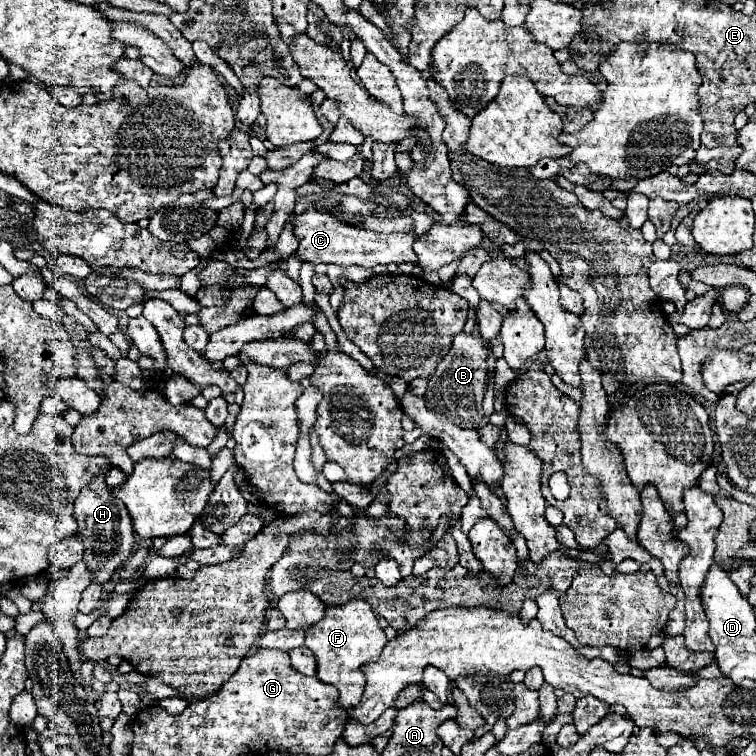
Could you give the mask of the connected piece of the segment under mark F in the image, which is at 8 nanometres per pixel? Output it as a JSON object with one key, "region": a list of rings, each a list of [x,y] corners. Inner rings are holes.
{"region":[[[353,599],[353,601],[349,601],[345,605],[337,605],[337,607],[327,607],[325,617],[321,621],[317,621],[315,625],[311,625],[305,633],[305,647],[309,647],[317,659],[317,677],[339,689],[337,701],[339,701],[339,707],[343,707],[343,709],[353,709],[361,701],[363,687],[365,687],[365,675],[361,673],[361,665],[367,661],[377,661],[385,643],[387,643],[385,633],[377,623],[377,617],[375,617],[371,605],[361,599]]]}

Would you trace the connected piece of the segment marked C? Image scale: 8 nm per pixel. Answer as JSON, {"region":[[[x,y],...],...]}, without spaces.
{"region":[[[307,209],[307,213],[301,215],[291,215],[291,223],[295,227],[295,235],[299,239],[299,249],[297,253],[301,255],[303,261],[309,263],[335,263],[341,267],[349,265],[359,265],[365,269],[373,269],[379,263],[411,263],[419,267],[419,261],[413,251],[415,243],[415,233],[375,233],[363,227],[355,227],[349,223],[341,223],[331,219],[331,215],[317,211],[317,209]]]}

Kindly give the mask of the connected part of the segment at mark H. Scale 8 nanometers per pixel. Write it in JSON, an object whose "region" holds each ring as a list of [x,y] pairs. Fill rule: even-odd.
{"region":[[[99,473],[97,477],[91,479],[91,485],[85,485],[79,491],[79,497],[75,499],[75,513],[73,517],[79,523],[79,537],[85,545],[85,555],[83,559],[87,561],[87,567],[95,573],[95,583],[105,583],[111,579],[115,569],[121,569],[125,561],[133,553],[133,525],[131,517],[127,513],[127,507],[119,497],[115,497],[115,489],[107,487],[105,483],[105,473]]]}

